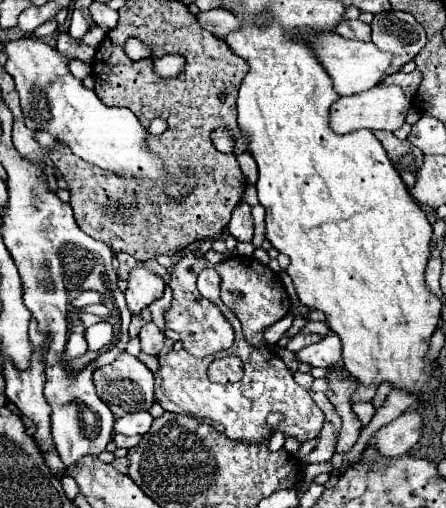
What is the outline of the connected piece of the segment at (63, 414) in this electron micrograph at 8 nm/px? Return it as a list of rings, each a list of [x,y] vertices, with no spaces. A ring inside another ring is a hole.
[[[121,335],[117,345],[113,345],[109,351],[105,351],[105,363],[101,363],[97,359],[97,361],[89,363],[77,375],[71,375],[67,371],[67,359],[49,361],[49,365],[45,369],[45,399],[53,409],[51,411],[51,435],[53,435],[57,453],[65,465],[73,465],[85,455],[99,455],[105,449],[105,445],[111,441],[115,419],[113,419],[111,409],[97,397],[91,377],[97,367],[111,363],[119,353],[123,353],[127,343],[129,343],[129,335]]]

